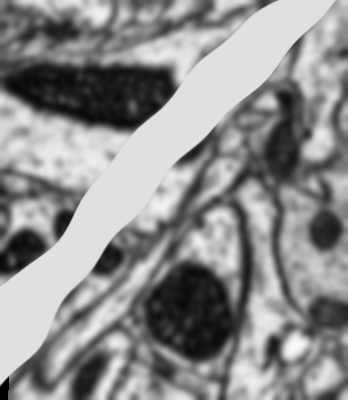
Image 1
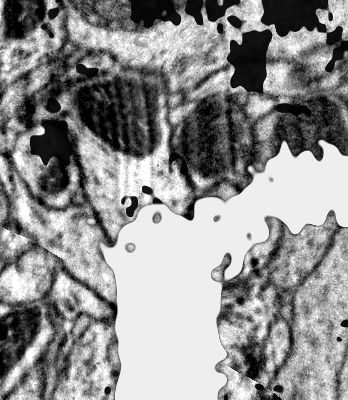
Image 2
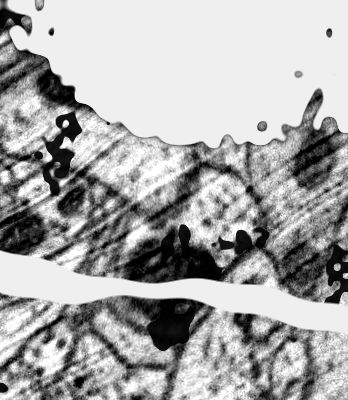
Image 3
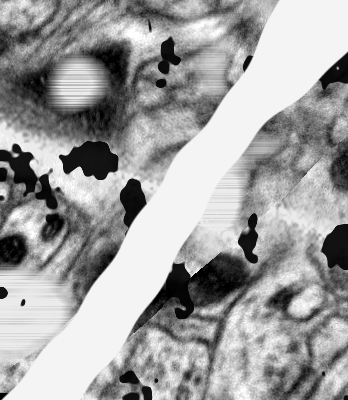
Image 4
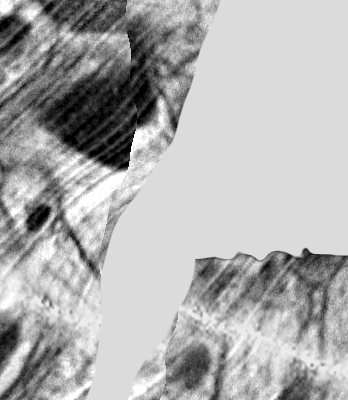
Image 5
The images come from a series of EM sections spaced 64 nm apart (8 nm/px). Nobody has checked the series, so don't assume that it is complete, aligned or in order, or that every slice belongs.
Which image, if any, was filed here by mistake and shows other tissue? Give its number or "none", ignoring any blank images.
none

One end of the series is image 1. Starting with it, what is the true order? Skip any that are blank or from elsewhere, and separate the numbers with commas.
1, 4, 3, 5, 2

